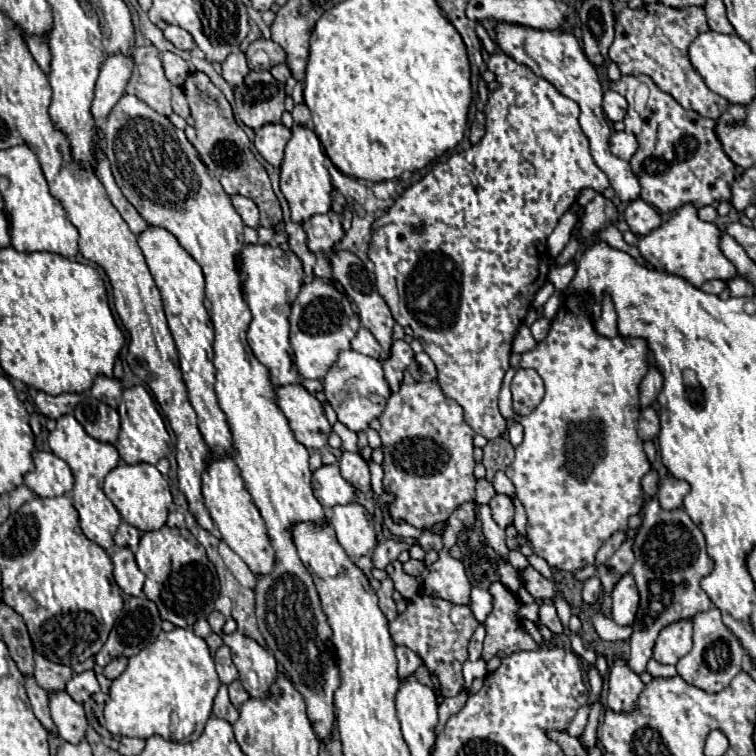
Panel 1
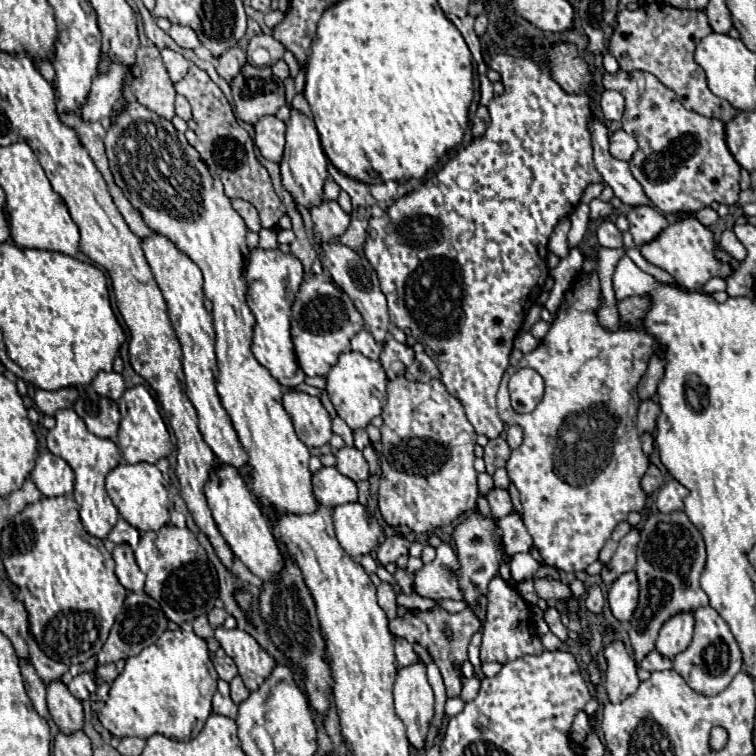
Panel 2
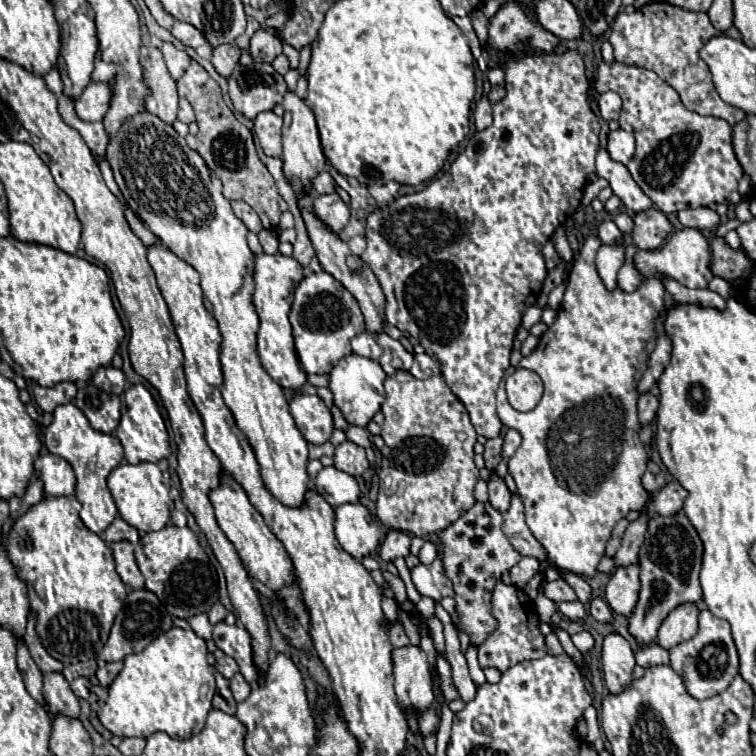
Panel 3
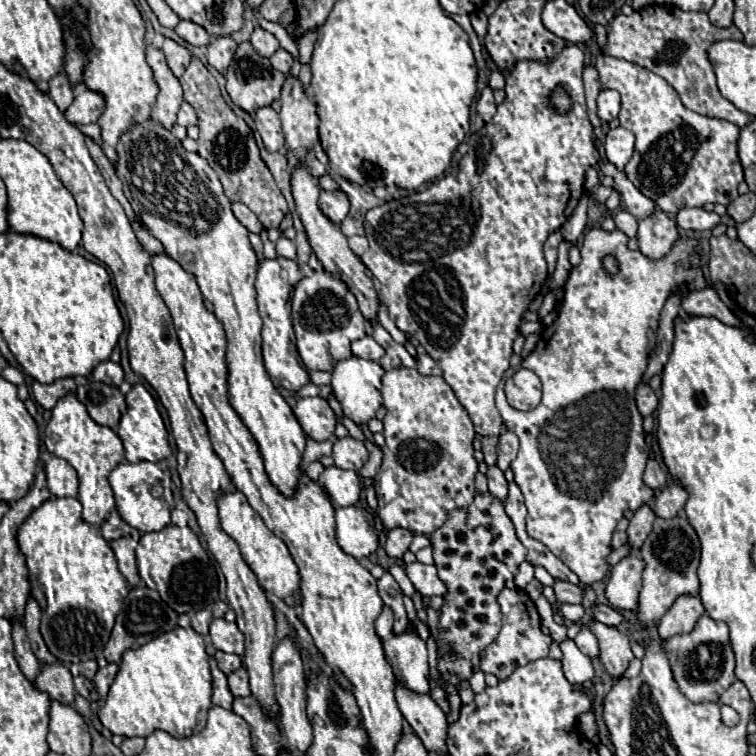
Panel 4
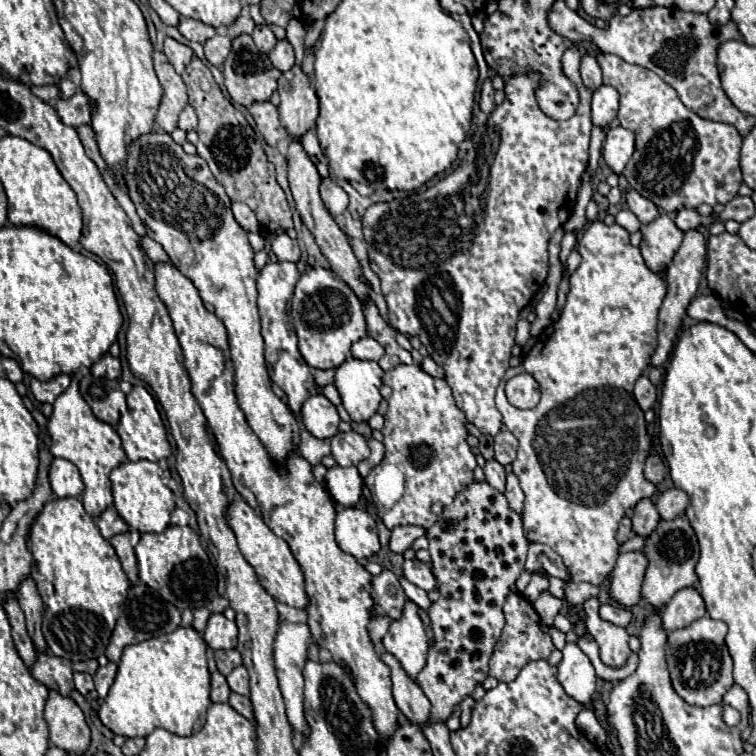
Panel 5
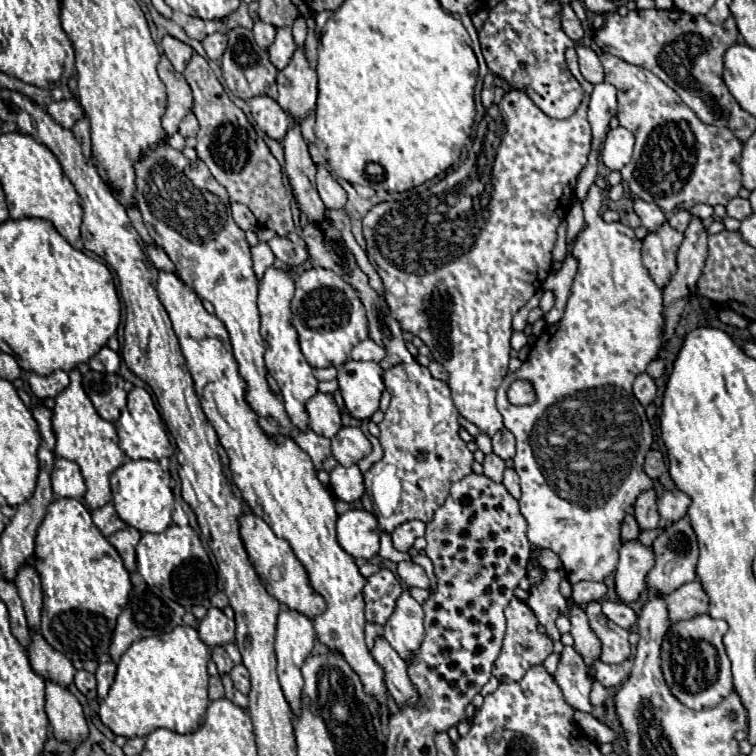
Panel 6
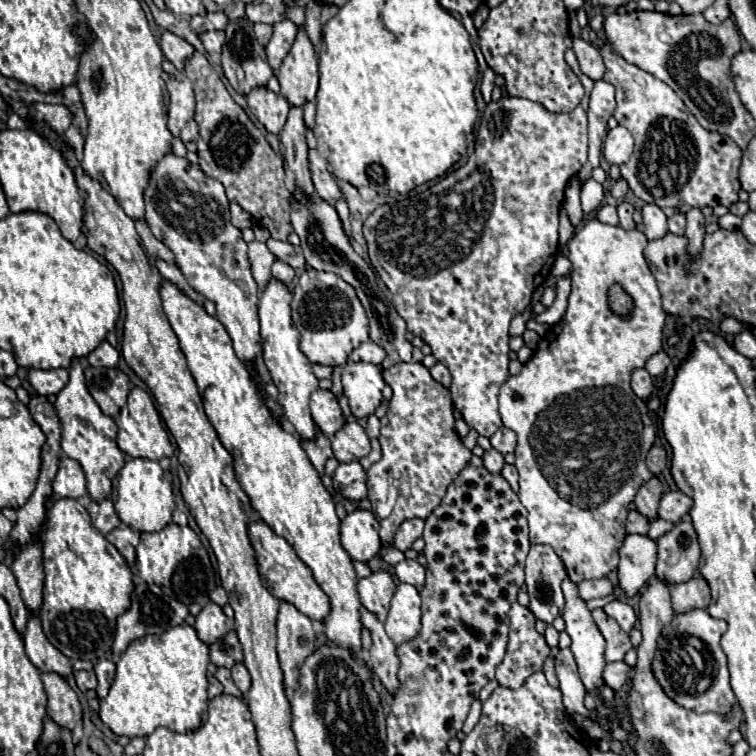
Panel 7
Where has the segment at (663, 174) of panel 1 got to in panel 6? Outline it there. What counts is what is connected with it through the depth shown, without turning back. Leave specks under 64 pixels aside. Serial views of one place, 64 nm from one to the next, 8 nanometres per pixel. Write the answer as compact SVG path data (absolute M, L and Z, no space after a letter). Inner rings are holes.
M602 52L600 60L606 70L604 82L616 86L618 90L618 120L620 126L630 130L636 136L636 146L632 160L620 170L622 178L628 182L630 192L636 198L642 198L646 202L654 202L662 210L688 210L696 204L708 204L726 206L732 198L738 196L738 190L742 188L742 176L740 176L740 158L742 158L742 144L728 132L728 128L712 128L708 124L702 124L698 116L680 100L680 96L666 86L658 76L652 72L628 64L622 58L616 58L612 54Z

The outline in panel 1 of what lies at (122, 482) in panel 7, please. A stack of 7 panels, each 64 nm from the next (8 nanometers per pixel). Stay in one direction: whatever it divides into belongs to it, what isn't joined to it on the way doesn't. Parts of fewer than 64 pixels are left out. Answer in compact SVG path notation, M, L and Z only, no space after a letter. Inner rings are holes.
M142 462L142 464L132 464L132 466L130 464L116 466L104 480L104 494L112 500L112 504L118 508L122 518L134 528L140 528L142 532L158 530L166 524L170 490L166 486L164 476L152 464Z

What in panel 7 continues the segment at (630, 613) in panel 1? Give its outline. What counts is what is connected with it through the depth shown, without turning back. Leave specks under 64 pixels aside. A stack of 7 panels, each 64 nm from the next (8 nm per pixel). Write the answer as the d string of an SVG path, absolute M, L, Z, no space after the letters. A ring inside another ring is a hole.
M628 534L620 546L618 580L628 596L634 596L656 568L656 540L646 534Z

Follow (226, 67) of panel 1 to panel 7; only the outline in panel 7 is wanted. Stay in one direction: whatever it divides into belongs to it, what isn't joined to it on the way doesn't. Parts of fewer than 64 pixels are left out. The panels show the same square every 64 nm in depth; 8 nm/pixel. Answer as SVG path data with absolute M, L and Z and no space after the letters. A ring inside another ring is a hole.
M212 30L212 32L202 32L200 40L206 48L208 54L220 54L222 44L224 44L224 32L222 30Z

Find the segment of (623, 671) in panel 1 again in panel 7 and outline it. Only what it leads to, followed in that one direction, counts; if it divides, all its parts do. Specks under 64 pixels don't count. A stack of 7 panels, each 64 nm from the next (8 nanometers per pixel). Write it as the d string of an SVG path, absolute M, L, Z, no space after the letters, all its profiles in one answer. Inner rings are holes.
M594 610L592 612L596 626L600 628L604 640L606 640L606 660L608 662L618 662L624 660L626 652L632 648L632 642L628 638L628 634L618 626L618 622L610 616L606 616L604 610Z

